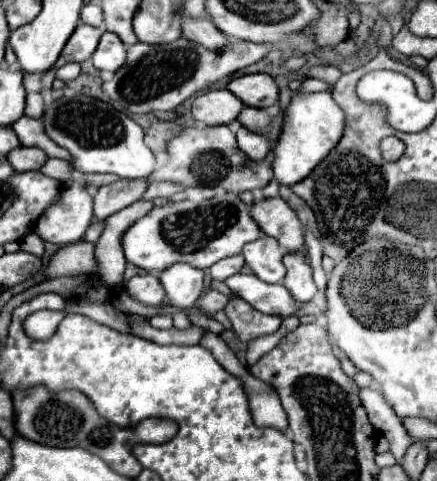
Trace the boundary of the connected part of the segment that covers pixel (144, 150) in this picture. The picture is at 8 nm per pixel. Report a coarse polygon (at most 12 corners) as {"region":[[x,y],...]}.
{"region":[[74,94],[44,132],[78,174],[144,178],[154,154],[110,104]]}

